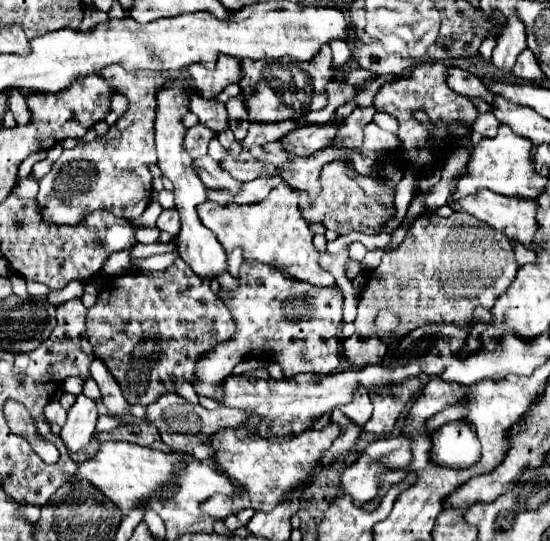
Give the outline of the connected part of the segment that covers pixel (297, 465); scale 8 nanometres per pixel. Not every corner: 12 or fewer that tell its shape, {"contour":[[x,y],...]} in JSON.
{"contour":[[339,425],[299,435],[211,437],[215,465],[243,491],[214,494],[215,519],[271,511],[339,437]]}

